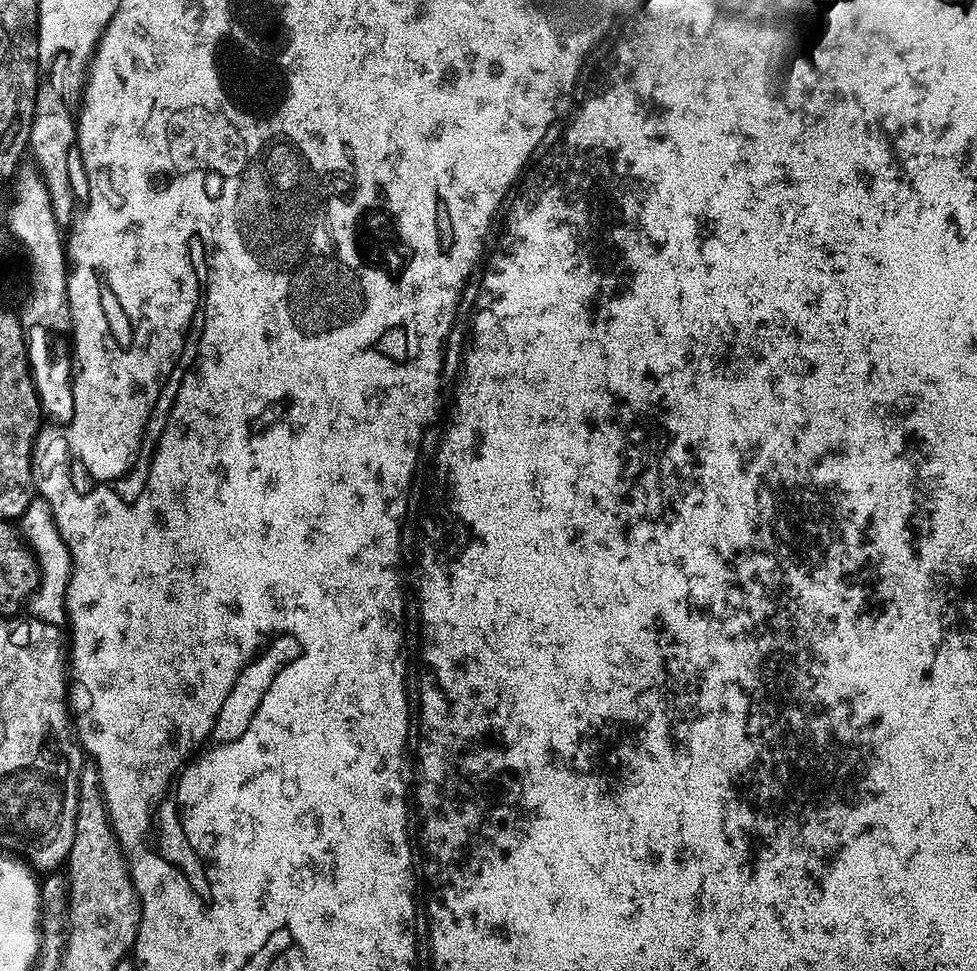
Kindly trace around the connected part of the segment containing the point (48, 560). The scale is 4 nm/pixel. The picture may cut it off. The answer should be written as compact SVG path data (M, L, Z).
M34 498L18 524L23 538L30 545L40 567L40 584L27 601L26 608L35 619L47 624L63 625L68 619L67 590L72 577L72 555L58 530L54 514L46 501Z

